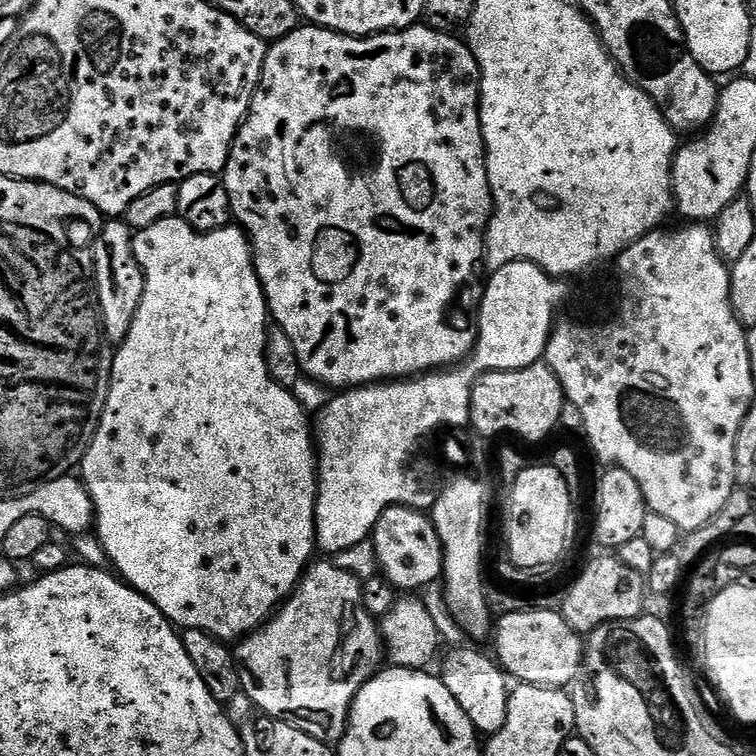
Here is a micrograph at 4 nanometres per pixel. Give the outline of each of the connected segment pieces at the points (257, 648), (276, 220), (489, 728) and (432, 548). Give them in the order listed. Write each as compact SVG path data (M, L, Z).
M313 559L304 569L292 595L261 628L248 633L234 648L243 695L251 698L253 705L263 715L271 716L273 720L285 720L302 730L302 734L310 734L310 738L327 745L339 741L343 736L358 690L381 671L380 659L383 661L386 656L381 625L362 602L361 583L357 576L342 570L331 559Z
M427 26L378 32L374 36L344 36L328 28L296 27L290 34L286 34L286 38L275 41L269 47L262 66L260 84L256 87L256 93L252 95L252 105L248 107L248 114L236 134L236 141L232 144L228 155L228 165L224 168L222 179L230 194L230 206L235 223L244 229L248 243L252 246L252 265L256 267L271 319L275 327L286 330L290 342L294 342L294 354L298 354L301 373L307 379L315 380L316 383L325 385L329 389L347 390L359 388L365 384L415 378L421 374L443 370L467 361L471 357L472 349L476 347L476 329L480 319L480 297L482 295L481 281L476 281L476 263L479 265L484 258L484 233L488 231L488 220L492 217L492 187L488 181L488 158L484 154L484 135L480 125L480 67L467 43L463 39L455 40L454 37L455 35Z
M456 646L451 649L452 652L444 660L444 665L438 669L440 680L454 694L454 702L466 710L466 718L476 727L477 733L490 737L506 722L508 713L508 693L510 691L510 680L503 668L491 655L479 652L479 647Z
M395 504L393 508L388 508L384 513L378 518L378 522L376 523L376 529L373 530L372 535L370 537L370 543L372 548L376 551L376 562L379 568L379 571L382 573L384 579L388 580L392 583L393 588L399 590L404 594L412 594L415 588L420 588L419 590L427 589L429 586L435 585L432 584L441 579L444 575L444 547L442 546L442 542L439 540L439 536L436 533L435 526L432 524L431 519L421 509L419 508L403 508L402 506L398 506Z

